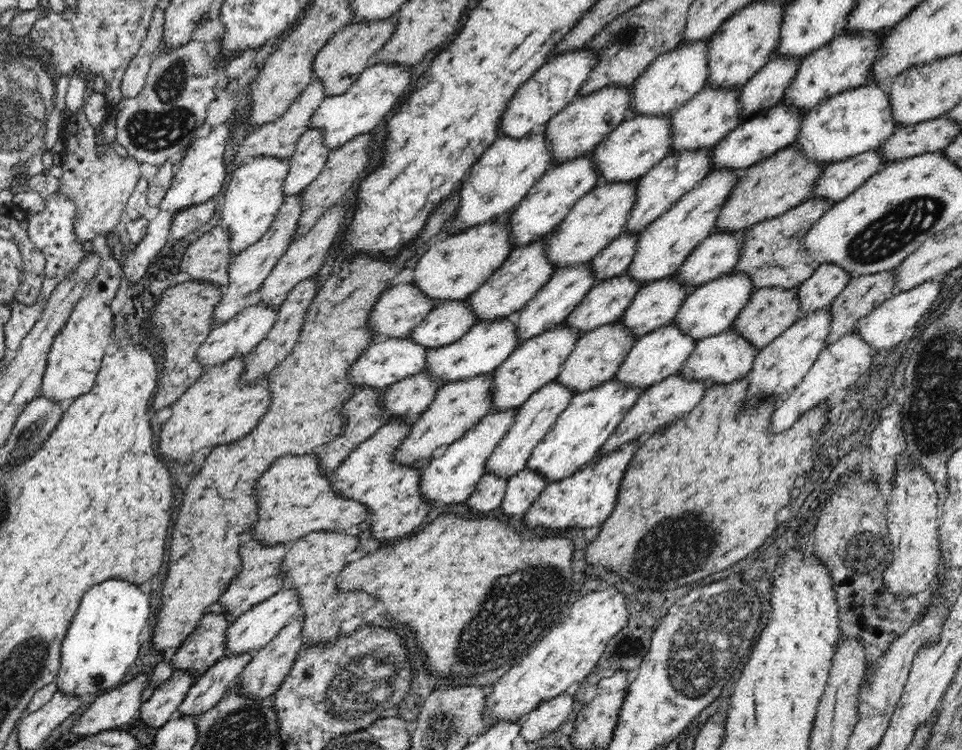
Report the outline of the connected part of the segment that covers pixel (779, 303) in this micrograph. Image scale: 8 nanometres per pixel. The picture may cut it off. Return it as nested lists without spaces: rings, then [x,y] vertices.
[[[764,287],[756,288],[746,306],[739,312],[733,326],[746,339],[752,341],[756,347],[764,348],[772,340],[776,340],[787,328],[790,328],[799,317],[800,295],[798,288]]]

